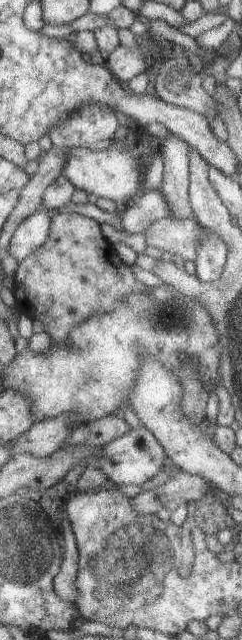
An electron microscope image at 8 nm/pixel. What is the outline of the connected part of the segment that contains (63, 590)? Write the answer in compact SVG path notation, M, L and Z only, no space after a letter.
M69 520L62 523L62 537L65 538L66 550L64 562L61 564L59 573L54 579L56 591L62 598L75 602L76 589L74 579L77 573L78 551L76 541L73 535L73 528Z

